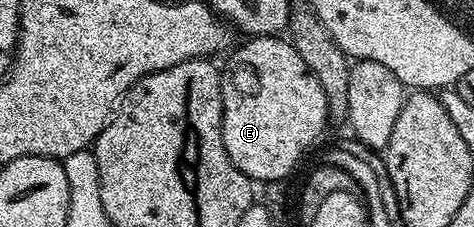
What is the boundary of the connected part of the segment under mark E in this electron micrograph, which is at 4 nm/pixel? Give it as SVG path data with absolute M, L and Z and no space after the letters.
M255 36L244 42L242 48L232 49L233 57L221 72L223 146L231 162L250 180L285 180L327 125L327 99L288 39Z

